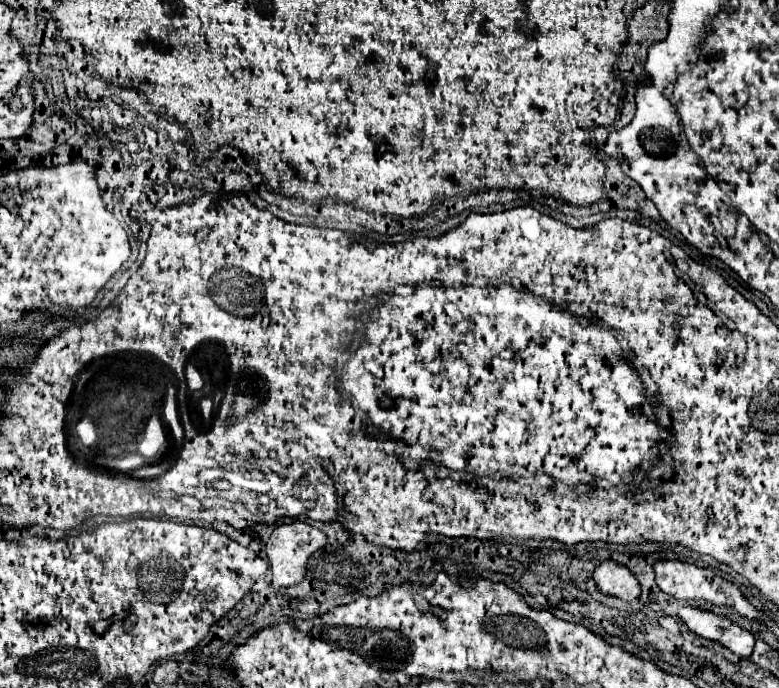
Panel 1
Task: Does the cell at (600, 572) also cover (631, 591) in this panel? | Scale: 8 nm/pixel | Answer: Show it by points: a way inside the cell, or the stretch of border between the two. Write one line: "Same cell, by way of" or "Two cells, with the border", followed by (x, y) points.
Same cell, by way of (618, 578)

